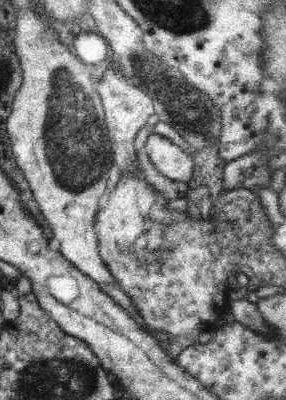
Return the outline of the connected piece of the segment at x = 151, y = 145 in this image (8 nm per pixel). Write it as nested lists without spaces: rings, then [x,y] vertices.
[[[148,135],[142,148],[154,168],[164,176],[176,182],[189,181],[192,178],[193,155],[184,152],[179,146],[161,135]]]

